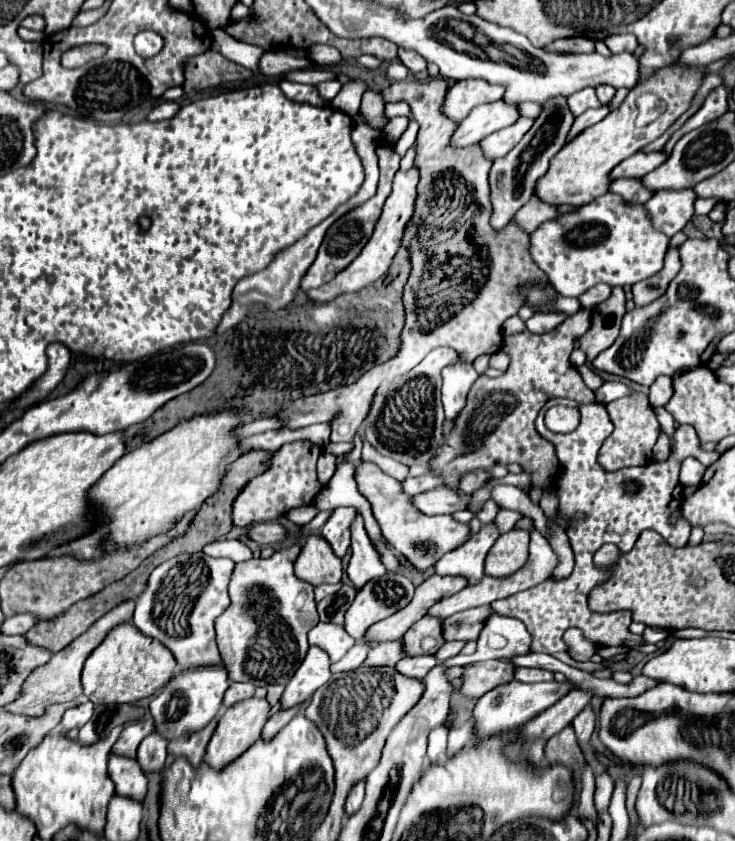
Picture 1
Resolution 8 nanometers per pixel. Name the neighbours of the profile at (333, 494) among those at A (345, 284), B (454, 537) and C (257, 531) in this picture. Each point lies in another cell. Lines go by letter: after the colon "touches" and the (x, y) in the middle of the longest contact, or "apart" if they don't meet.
A: apart
B: touches (369, 504)
C: apart

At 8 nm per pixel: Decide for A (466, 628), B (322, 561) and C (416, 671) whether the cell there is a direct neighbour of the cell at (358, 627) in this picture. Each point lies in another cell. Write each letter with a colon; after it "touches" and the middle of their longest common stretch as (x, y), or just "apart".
A: apart
B: apart
C: apart

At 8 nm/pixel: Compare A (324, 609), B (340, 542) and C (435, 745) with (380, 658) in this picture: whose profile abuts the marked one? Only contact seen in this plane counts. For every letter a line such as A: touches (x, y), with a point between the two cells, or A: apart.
A: apart
B: apart
C: apart

